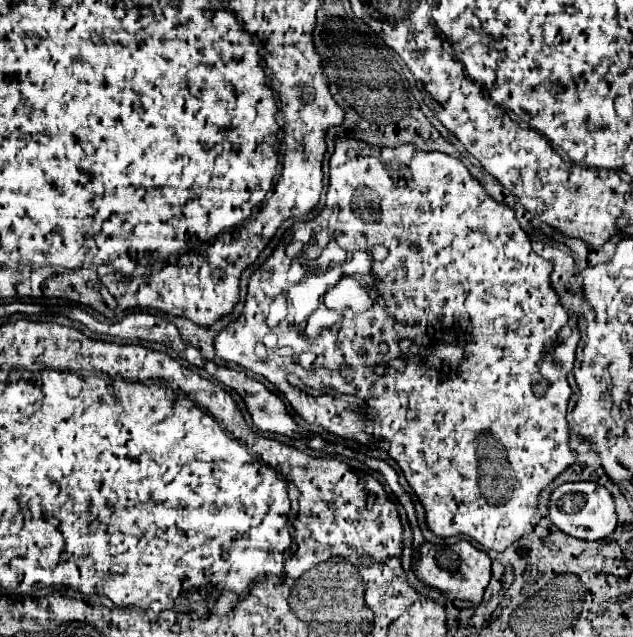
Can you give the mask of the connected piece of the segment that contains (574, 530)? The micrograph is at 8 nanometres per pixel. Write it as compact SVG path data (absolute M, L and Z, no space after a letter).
M571 482L559 486L551 496L549 514L559 530L579 540L605 540L617 528L617 512L613 496L605 486L597 482Z

